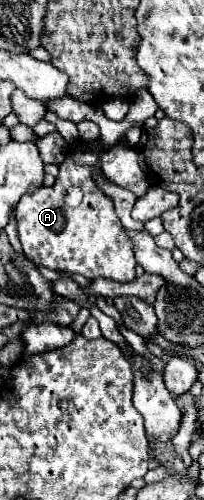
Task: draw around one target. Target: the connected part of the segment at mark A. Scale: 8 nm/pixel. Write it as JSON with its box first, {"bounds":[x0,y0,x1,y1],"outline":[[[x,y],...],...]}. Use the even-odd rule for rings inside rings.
{"bounds":[16,156,136,282],"outline":[[[70,156],[60,164],[60,176],[52,188],[40,186],[20,198],[16,222],[24,256],[36,266],[82,274],[88,280],[102,276],[130,282],[136,276],[132,244],[116,218],[114,202],[94,184],[92,170],[74,164]]]}

